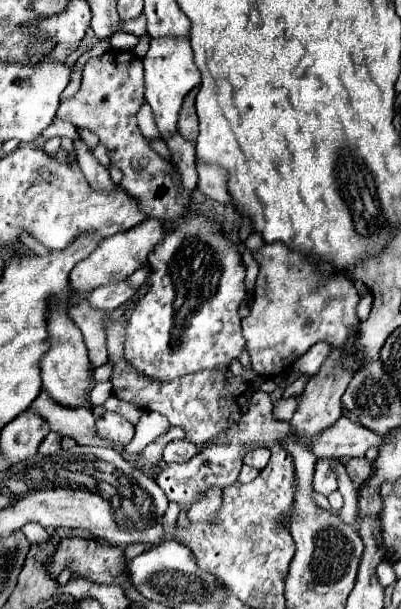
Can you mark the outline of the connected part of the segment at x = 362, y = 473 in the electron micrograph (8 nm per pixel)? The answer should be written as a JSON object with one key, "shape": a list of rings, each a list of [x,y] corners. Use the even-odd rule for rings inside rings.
{"shape":[[[350,458],[346,462],[346,472],[348,472],[356,490],[360,490],[366,484],[372,468],[374,468],[374,462],[370,462],[368,458]]]}

